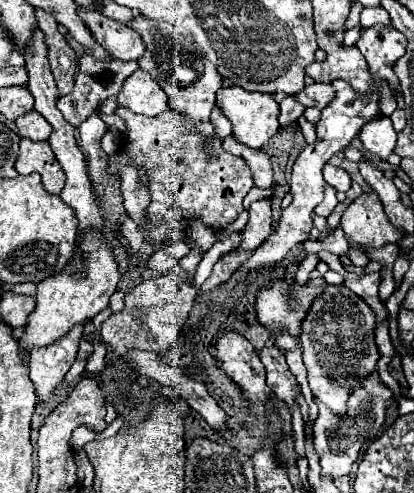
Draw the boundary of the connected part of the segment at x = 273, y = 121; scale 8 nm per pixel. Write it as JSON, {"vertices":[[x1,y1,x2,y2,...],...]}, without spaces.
{"vertices":[[222,87,216,93,216,103,224,111,224,115,230,119,232,129,234,129,234,137,248,147,260,149,270,141,270,137,274,137,280,131,280,123,278,123,280,107,278,107,272,93,246,91,242,87]]}

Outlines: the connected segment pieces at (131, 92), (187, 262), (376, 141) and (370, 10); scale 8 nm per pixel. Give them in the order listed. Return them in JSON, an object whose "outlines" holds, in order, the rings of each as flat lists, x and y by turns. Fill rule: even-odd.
{"outlines":[[[142,69,132,73,126,81,122,91,116,97,118,105,128,107,134,113,142,115,158,115,168,109,168,95,166,91]],[[190,251,190,253,178,263,178,267,180,267,182,271,186,271,186,273,194,273,200,261,202,261,202,251,200,251,200,253,198,253,198,251]],[[378,117,364,125,360,139,364,141,366,153,376,155,380,159,388,159,396,145,396,131,392,129,392,121,388,117]],[[364,7,360,13,360,25,362,27,372,27,376,23,390,25,390,17,382,7]]]}

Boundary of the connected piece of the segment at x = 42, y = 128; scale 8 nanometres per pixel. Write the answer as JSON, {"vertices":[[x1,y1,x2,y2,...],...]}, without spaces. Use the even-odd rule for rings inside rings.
{"vertices":[[30,111,24,117,18,117,16,127,18,127,20,137,28,137,32,141,48,141,52,133,50,123,36,111]]}

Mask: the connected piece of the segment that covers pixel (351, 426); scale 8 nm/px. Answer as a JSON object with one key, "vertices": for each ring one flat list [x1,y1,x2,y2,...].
{"vertices":[[378,371,370,373,364,379,364,385,360,385,360,389,352,389,346,403,346,413,342,417,338,417,338,413,330,411,324,403,314,399,314,403,318,405,318,417,314,421,314,443,320,455,320,465,324,469,324,475,342,477,350,473,354,461,360,457,362,447,374,441,382,433,390,399,392,399,392,391,382,383]]}

